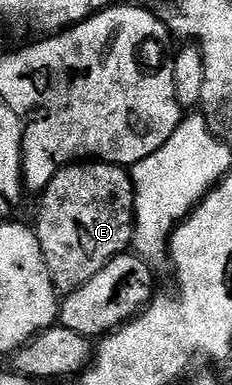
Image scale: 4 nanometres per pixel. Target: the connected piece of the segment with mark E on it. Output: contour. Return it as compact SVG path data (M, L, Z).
M105 161L69 164L53 175L38 201L39 214L33 220L33 228L41 243L41 255L45 255L51 282L60 294L77 291L77 287L89 283L105 263L132 248L135 240L135 184L124 166L108 165Z

